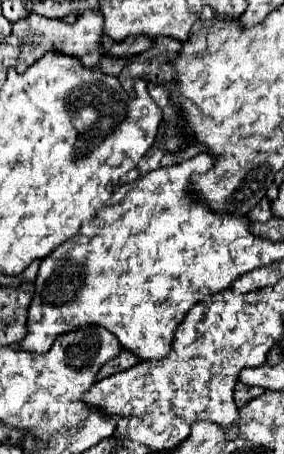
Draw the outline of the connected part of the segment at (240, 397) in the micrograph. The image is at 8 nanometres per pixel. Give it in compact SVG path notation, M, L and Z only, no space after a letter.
M238 382L236 384L236 390L234 390L234 400L238 404L238 408L242 408L244 404L248 404L252 398L260 396L264 390L258 388L258 386L246 386L244 382Z

